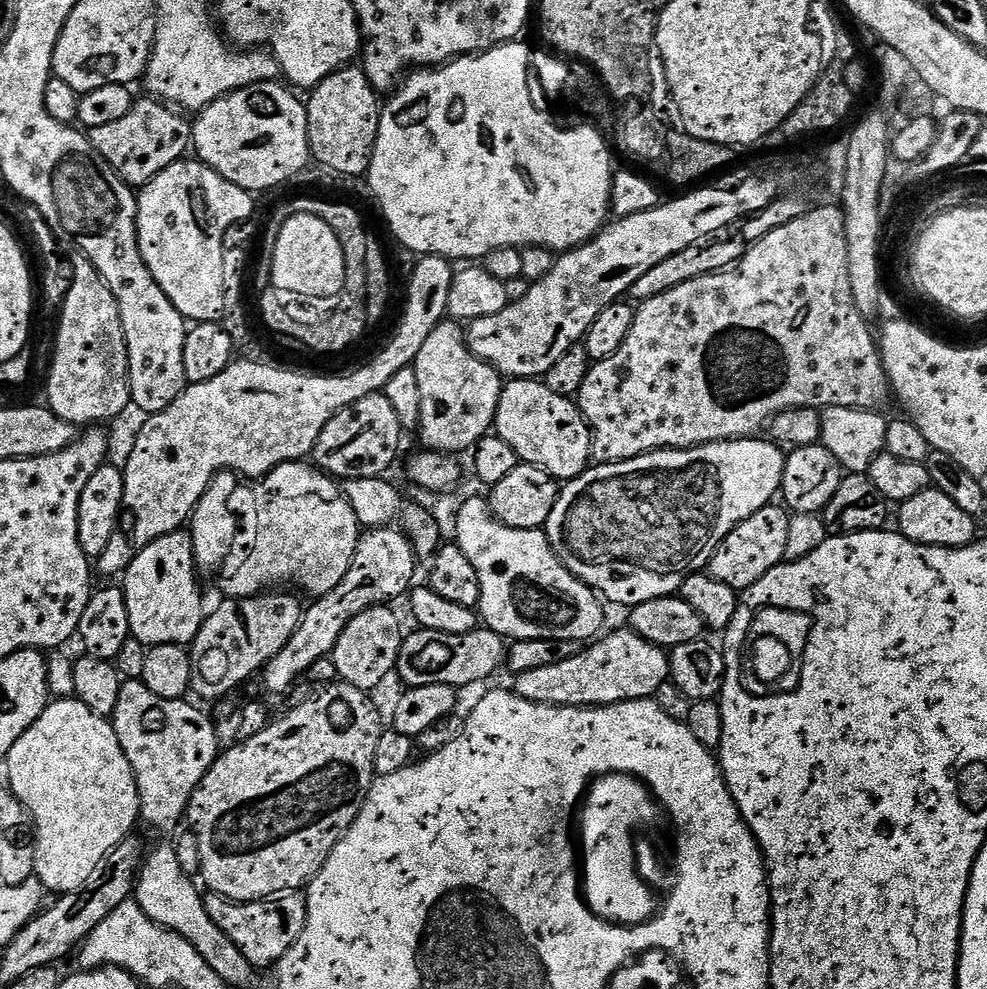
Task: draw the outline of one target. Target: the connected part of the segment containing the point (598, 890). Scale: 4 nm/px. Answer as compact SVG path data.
M597 776L587 789L586 804L587 800L588 808L579 809L578 824L580 820L580 840L584 843L582 884L586 892L588 887L588 909L605 918L619 917L619 912L664 916L664 908L676 892L676 880L680 880L680 824L676 824L676 812L668 808L668 800L656 792L652 780L641 780L639 776Z

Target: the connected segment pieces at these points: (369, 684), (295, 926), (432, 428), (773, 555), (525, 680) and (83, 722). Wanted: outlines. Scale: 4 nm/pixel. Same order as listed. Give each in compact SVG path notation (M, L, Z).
M377 606L362 610L342 630L338 642L333 646L330 653L330 661L336 667L336 672L341 681L363 692L371 693L389 675L396 671L398 654L400 653L400 620L391 612L391 607Z
M300 890L266 900L252 900L249 904L238 904L217 892L208 892L204 896L204 905L206 914L214 918L218 930L222 930L257 969L271 969L279 964L286 950L290 950L302 934L308 917L308 898Z
M441 326L436 328L426 338L426 346L418 350L418 358L414 365L418 374L418 390L422 390L422 414L418 425L420 440L425 449L433 452L446 452L449 454L467 453L476 447L476 443L483 436L489 435L490 429L496 422L496 411L502 391L502 377L492 365L479 360L468 347L466 332L463 327Z
M769 506L758 510L758 514L746 518L746 522L734 526L734 530L730 530L726 538L722 538L707 566L707 571L714 578L718 578L718 582L726 582L726 586L743 590L754 586L754 582L774 570L774 566L785 563L786 534L790 534L793 517L787 507L776 507Z
M625 630L601 635L595 642L581 647L574 658L566 658L566 662L515 673L514 691L530 702L555 704L558 708L586 708L655 697L658 686L666 683L669 676L669 653L646 642L638 633Z
M75 698L53 699L44 709L42 715L30 726L30 730L26 730L26 734L22 734L22 738L18 738L18 742L14 742L6 761L6 767L8 767L9 782L7 781L7 783L10 785L10 790L20 799L20 803L28 811L31 823L34 825L35 879L39 880L45 889L49 888L50 891L56 892L55 894L77 892L86 882L86 878L90 878L90 874L94 874L100 869L103 860L123 840L127 840L133 835L132 827L140 820L140 791L136 785L134 770L122 750L122 742L118 742L118 734L114 730L111 719L94 714L94 710L90 710L90 706L86 706Z

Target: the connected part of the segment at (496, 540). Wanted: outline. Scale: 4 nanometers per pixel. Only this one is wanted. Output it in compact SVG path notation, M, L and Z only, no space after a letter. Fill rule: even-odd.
M472 496L456 512L454 542L460 547L462 554L470 558L470 566L474 566L478 574L478 616L483 627L494 630L512 642L530 638L588 642L601 635L605 608L601 597L556 557L548 541L547 531L538 528L512 528L503 524L492 513L492 505L485 497L483 500L480 496Z

